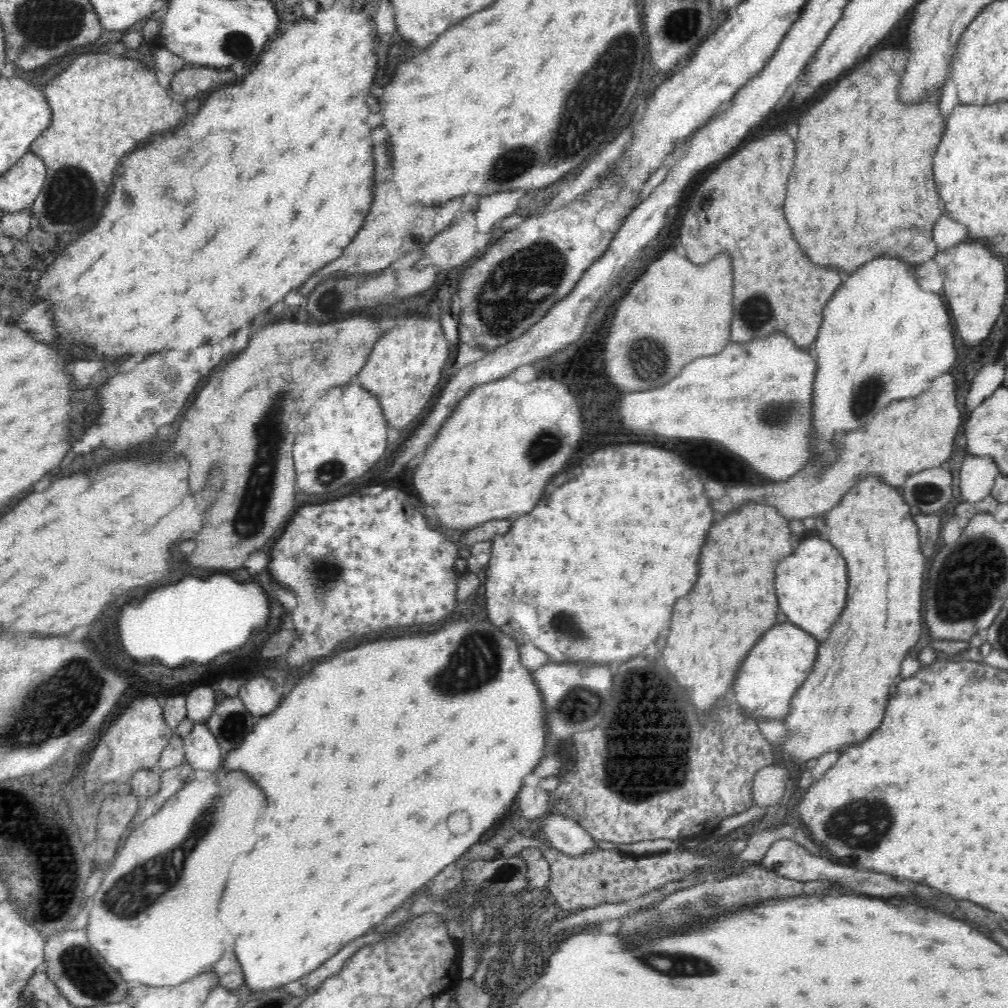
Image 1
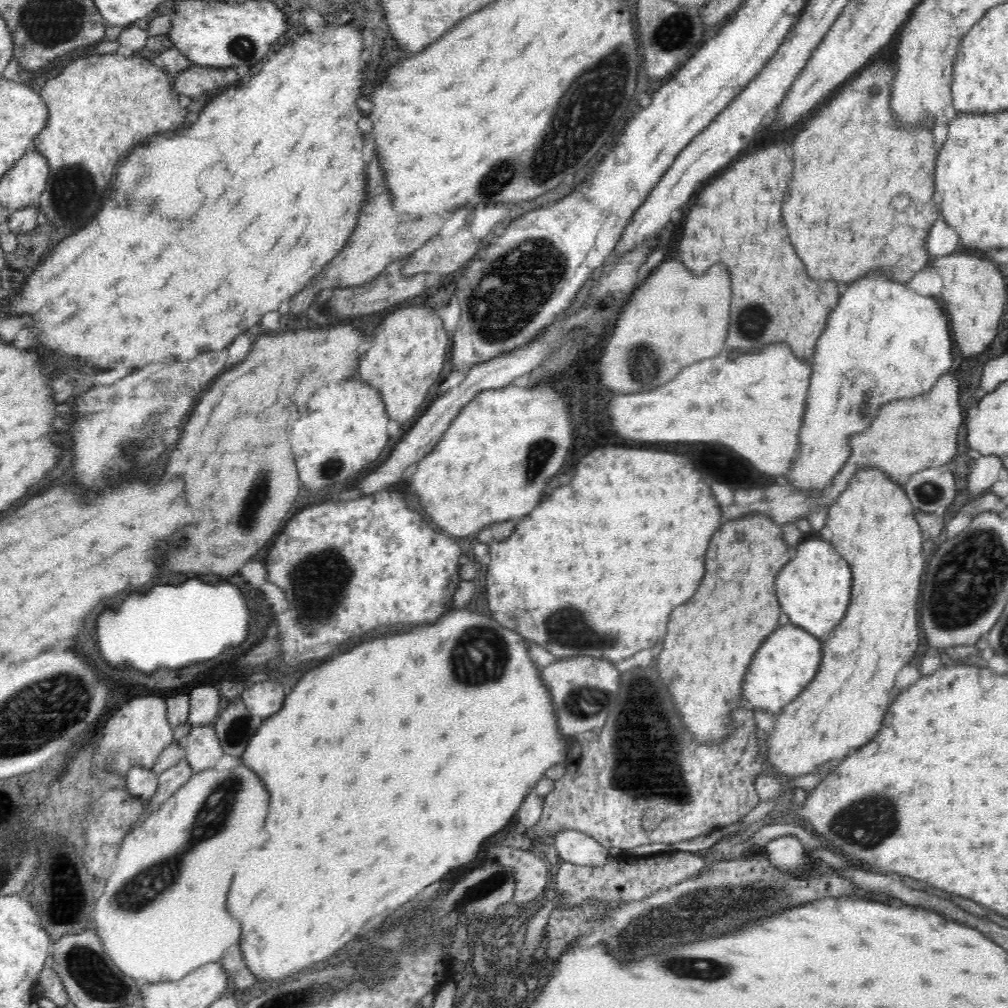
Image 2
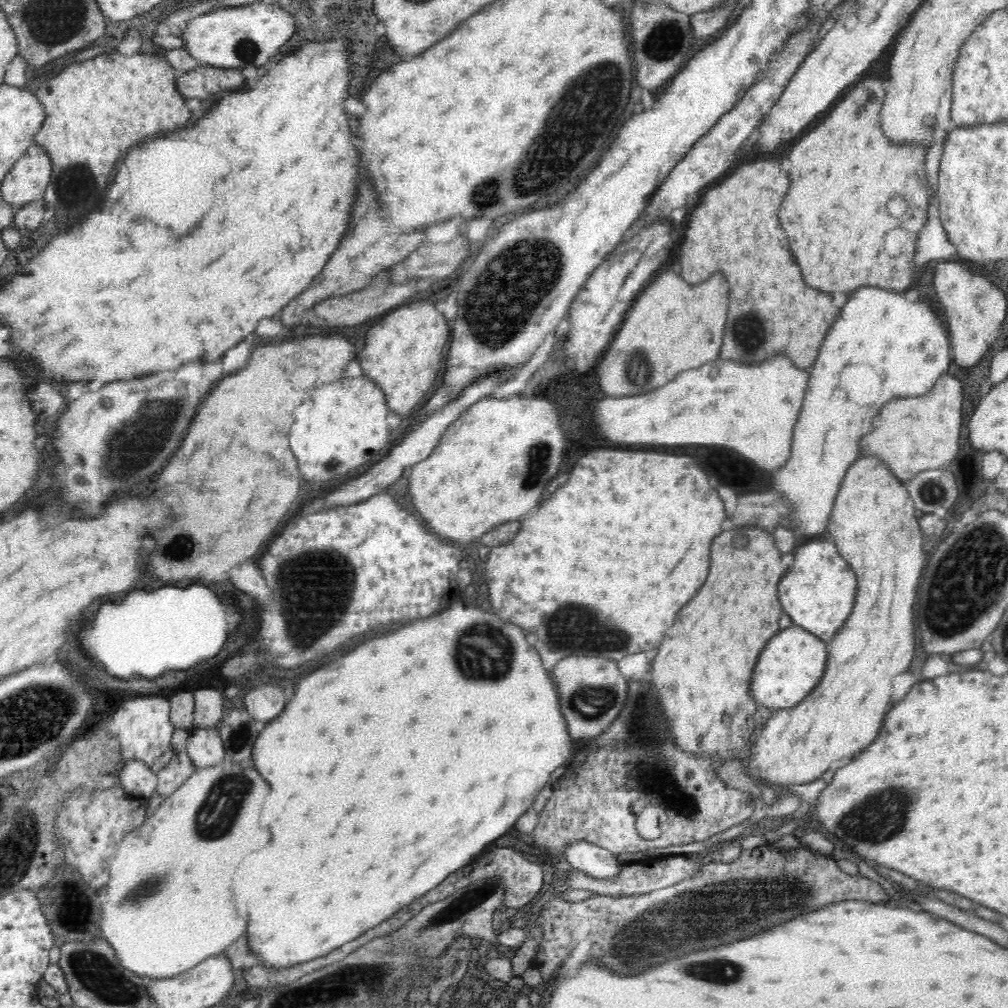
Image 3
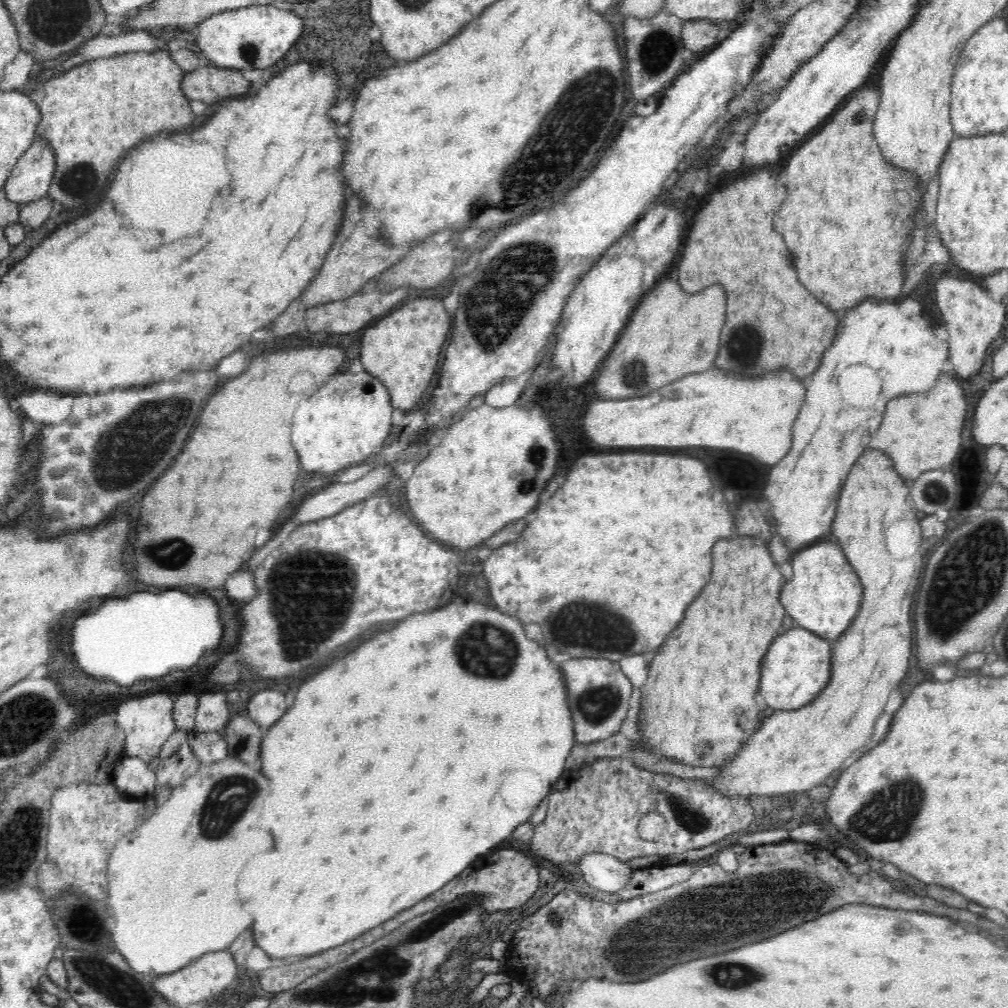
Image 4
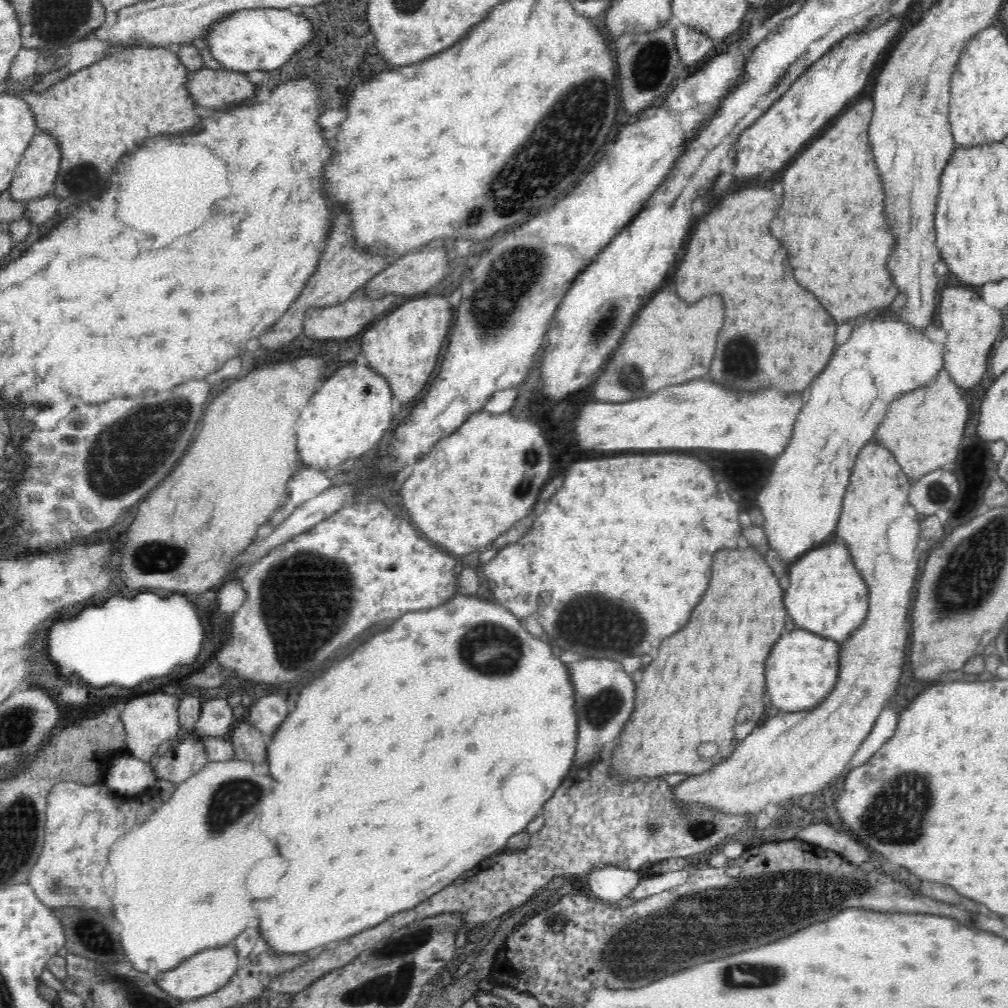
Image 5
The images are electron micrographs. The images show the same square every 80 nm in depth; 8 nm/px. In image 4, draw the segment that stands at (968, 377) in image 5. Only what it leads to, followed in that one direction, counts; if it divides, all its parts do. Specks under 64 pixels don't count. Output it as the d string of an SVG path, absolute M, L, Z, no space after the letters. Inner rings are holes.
M950 270L942 274L934 286L936 306L942 314L943 326L949 332L947 340L948 370L956 372L960 378L970 378L987 360L988 346L1000 336L1006 318L1004 304L990 298L990 294L978 282L952 274Z

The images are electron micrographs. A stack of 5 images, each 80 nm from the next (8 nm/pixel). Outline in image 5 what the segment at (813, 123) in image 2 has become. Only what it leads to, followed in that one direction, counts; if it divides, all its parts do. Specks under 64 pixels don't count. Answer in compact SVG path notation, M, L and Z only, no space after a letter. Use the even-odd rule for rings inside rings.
M870 98L854 102L852 108L848 106L842 116L784 170L784 202L770 226L770 234L784 242L782 246L792 256L790 264L798 284L810 290L838 324L850 324L854 318L862 320L870 310L888 310L898 297L890 269L886 269L886 260L894 254L895 244L894 234L886 230L886 192L882 190L882 180L878 178L878 168L874 166L874 154L870 154L868 140L872 110L874 104Z

